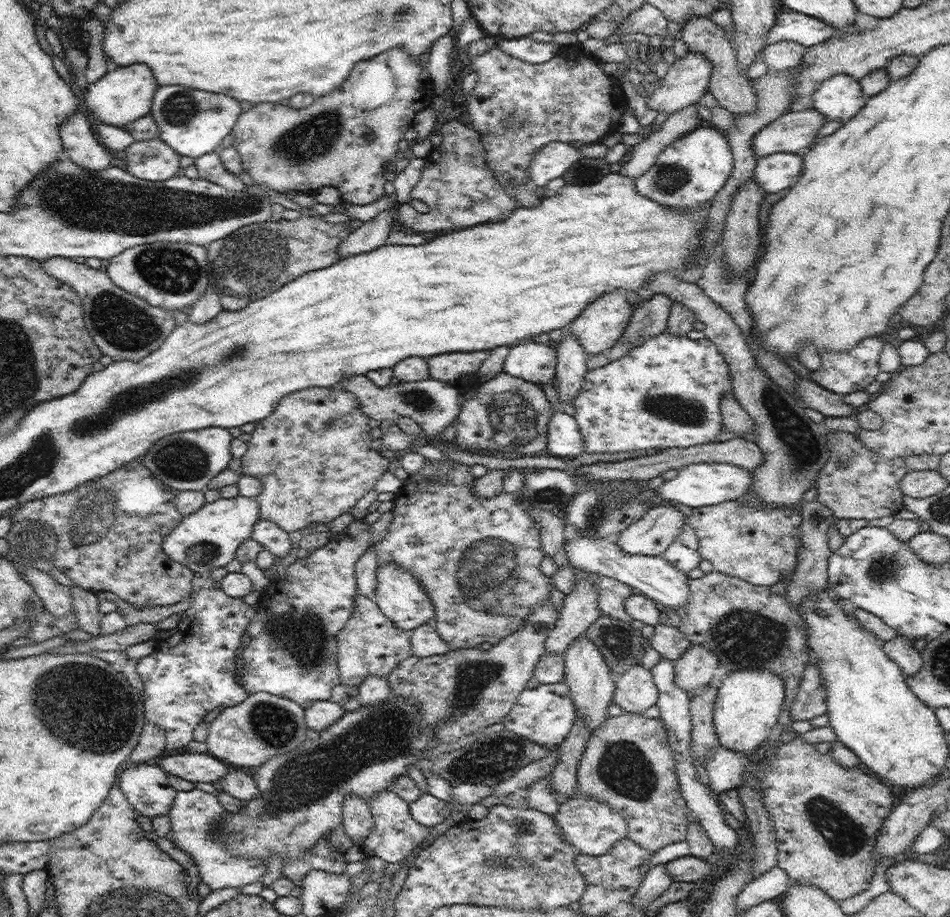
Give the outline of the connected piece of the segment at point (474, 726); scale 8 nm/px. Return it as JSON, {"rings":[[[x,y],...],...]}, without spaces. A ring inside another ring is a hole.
{"rings":[[[548,599],[547,602],[541,602],[541,604],[539,604],[539,606],[537,606],[537,608],[531,612],[524,626],[520,627],[516,632],[510,634],[510,636],[504,638],[500,643],[494,645],[493,648],[490,648],[490,650],[482,651],[478,650],[478,647],[475,647],[449,651],[444,655],[435,655],[427,658],[415,658],[414,656],[406,658],[405,660],[402,660],[399,665],[396,665],[394,670],[392,670],[390,675],[387,677],[388,681],[390,682],[390,689],[392,689],[392,692],[395,696],[398,694],[401,697],[412,696],[413,698],[416,698],[416,701],[422,705],[422,715],[424,715],[422,722],[420,722],[421,728],[425,728],[425,726],[433,726],[433,728],[435,728],[435,734],[437,734],[436,738],[438,744],[443,742],[444,744],[452,744],[453,742],[460,740],[460,738],[464,738],[464,736],[473,734],[473,732],[482,734],[484,730],[488,730],[487,726],[492,726],[497,723],[502,724],[506,715],[508,715],[508,713],[512,711],[514,705],[516,705],[516,700],[518,700],[519,694],[526,689],[528,681],[534,675],[534,668],[536,667],[536,664],[538,664],[544,654],[544,643],[546,643],[548,634],[550,634],[550,631],[552,628],[554,628],[557,617],[558,612],[553,605],[553,600]]]}

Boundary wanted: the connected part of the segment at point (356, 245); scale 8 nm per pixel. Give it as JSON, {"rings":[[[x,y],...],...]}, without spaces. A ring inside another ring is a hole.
{"rings":[[[381,211],[376,219],[366,223],[355,224],[355,227],[339,244],[339,256],[346,258],[374,250],[387,243],[388,233],[396,224],[395,214]]]}

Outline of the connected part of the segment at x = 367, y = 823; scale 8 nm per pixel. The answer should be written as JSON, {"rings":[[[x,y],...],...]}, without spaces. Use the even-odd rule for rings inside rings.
{"rings":[[[347,794],[343,804],[342,824],[354,844],[361,844],[375,825],[367,800]]]}

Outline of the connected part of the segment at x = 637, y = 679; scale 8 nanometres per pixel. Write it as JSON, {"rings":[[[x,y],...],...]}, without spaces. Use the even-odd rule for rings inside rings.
{"rings":[[[640,661],[618,677],[614,686],[613,702],[626,713],[646,712],[658,701],[652,672],[643,668]]]}

